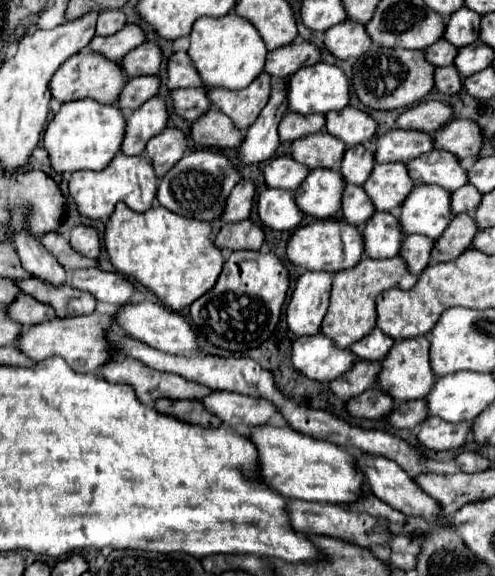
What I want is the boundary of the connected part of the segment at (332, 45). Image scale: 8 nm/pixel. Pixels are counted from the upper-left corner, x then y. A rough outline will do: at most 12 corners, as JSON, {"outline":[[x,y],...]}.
{"outline":[[342,21],[324,35],[336,59],[360,57],[370,47],[360,23]]}

